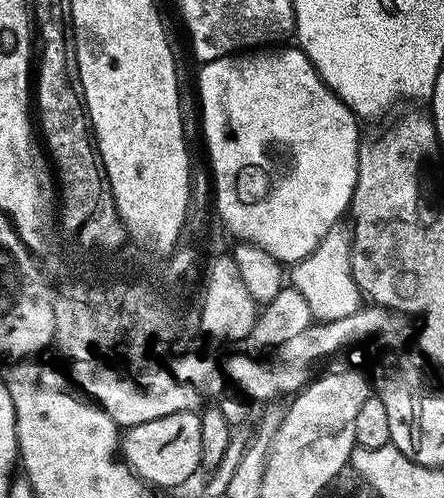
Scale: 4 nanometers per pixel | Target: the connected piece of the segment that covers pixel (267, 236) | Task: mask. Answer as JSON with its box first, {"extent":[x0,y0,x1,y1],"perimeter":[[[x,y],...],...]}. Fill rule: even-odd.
{"extent":[198,47,362,263],"perimeter":[[[264,47],[259,51],[240,51],[235,55],[219,57],[213,61],[203,62],[198,69],[198,108],[202,114],[202,141],[208,144],[210,162],[210,177],[214,182],[214,209],[220,212],[220,217],[240,236],[239,240],[251,243],[270,251],[285,263],[297,263],[308,257],[320,246],[324,236],[341,224],[340,216],[349,212],[354,187],[358,179],[358,151],[362,136],[358,118],[352,110],[344,106],[343,101],[325,85],[323,79],[316,74],[310,59],[299,47],[280,49],[284,47]]]}

